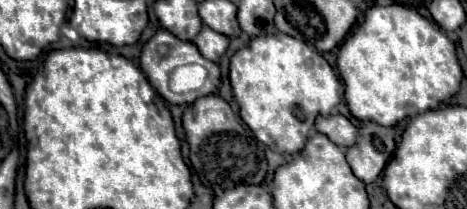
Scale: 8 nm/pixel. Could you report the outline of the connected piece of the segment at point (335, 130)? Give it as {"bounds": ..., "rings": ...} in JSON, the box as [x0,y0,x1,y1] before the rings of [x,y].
{"bounds":[316,114,358,148],"rings":[[[342,114],[318,118],[316,130],[320,134],[326,134],[328,140],[340,148],[350,148],[356,142],[356,134],[358,134],[358,128],[348,118],[344,118]]]}

